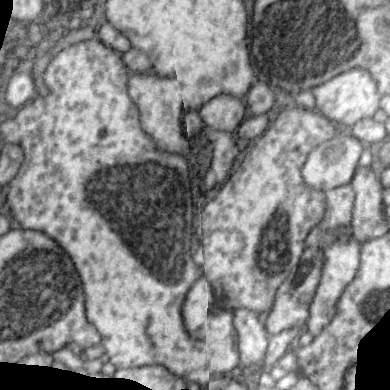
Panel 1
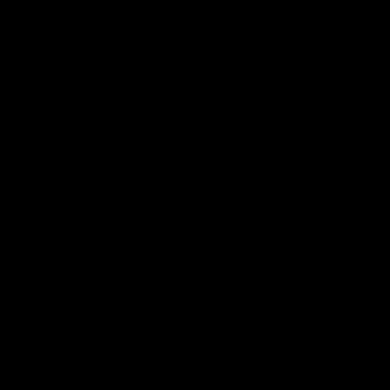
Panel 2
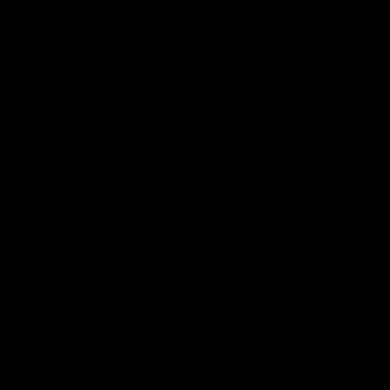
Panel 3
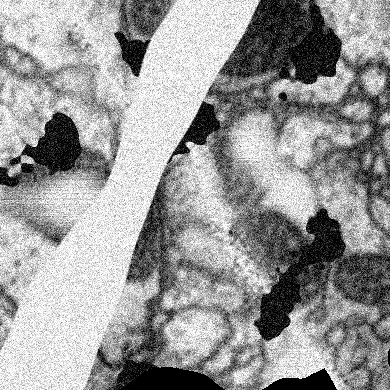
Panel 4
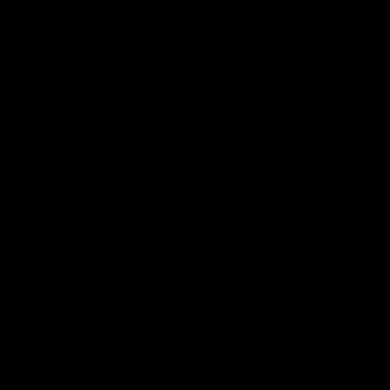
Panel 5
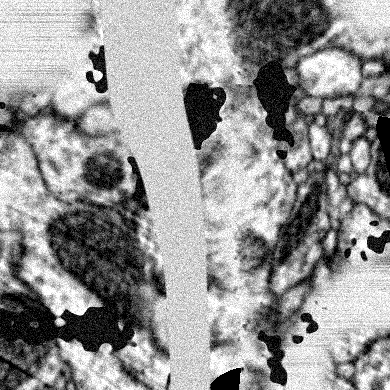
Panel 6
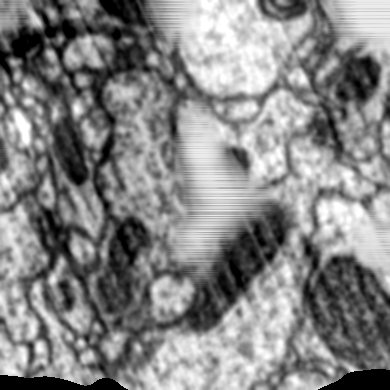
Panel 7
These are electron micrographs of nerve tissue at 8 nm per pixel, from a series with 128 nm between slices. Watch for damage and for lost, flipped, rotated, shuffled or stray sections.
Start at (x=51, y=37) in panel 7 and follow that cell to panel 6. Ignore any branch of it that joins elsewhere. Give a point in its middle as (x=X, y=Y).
(x=377, y=68)

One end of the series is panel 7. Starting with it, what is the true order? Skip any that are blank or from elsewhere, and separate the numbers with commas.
7, 6, 1, 4

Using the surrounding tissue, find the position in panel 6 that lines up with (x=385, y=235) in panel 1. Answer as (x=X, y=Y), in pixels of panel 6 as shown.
(x=354, y=204)

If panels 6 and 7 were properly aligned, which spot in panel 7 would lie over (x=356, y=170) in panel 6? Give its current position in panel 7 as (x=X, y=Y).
(x=25, y=148)

